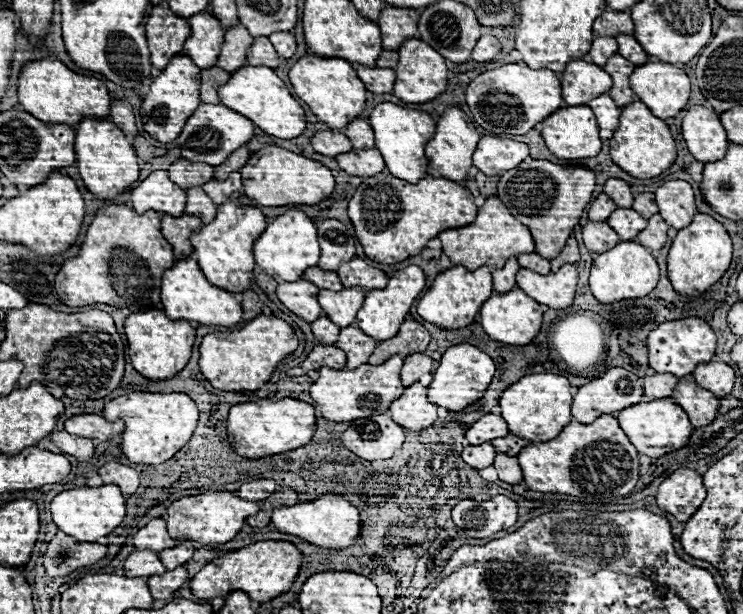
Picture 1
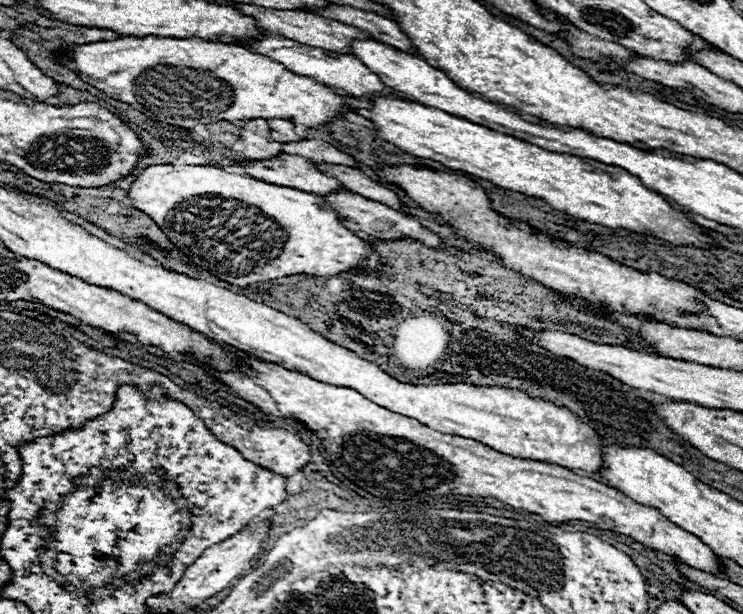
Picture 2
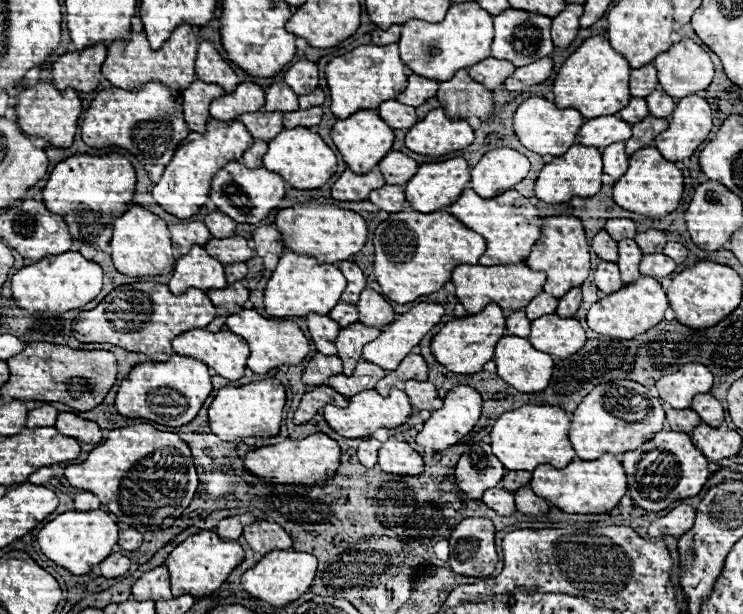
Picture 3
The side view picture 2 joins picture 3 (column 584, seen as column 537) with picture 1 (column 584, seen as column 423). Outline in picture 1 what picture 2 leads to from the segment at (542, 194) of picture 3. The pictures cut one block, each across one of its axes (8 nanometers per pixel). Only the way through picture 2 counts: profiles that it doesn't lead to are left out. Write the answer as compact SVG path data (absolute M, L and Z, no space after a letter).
M588 106L558 108L542 122L542 138L558 158L592 158L600 152L602 140L594 112Z

